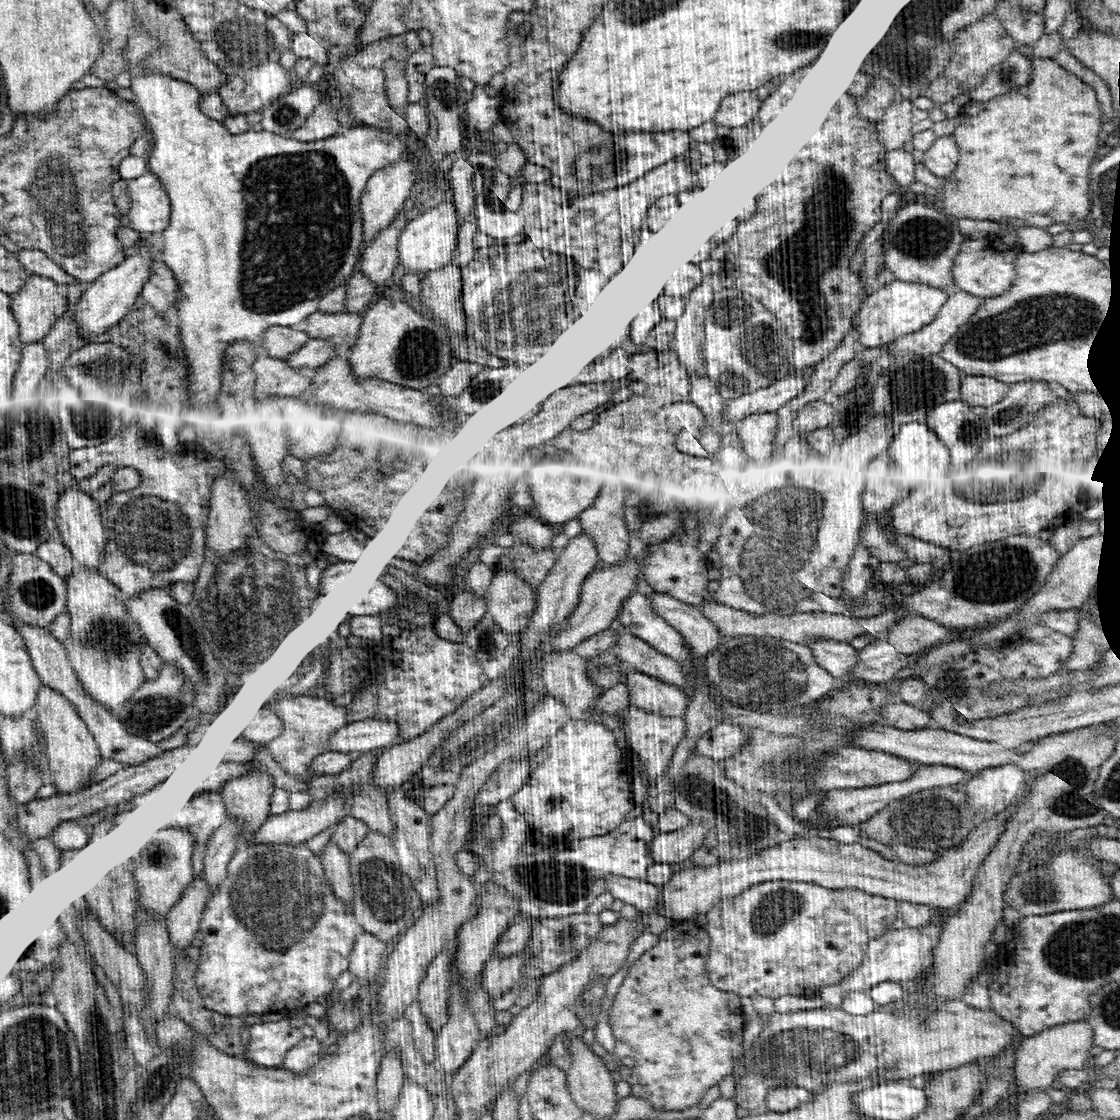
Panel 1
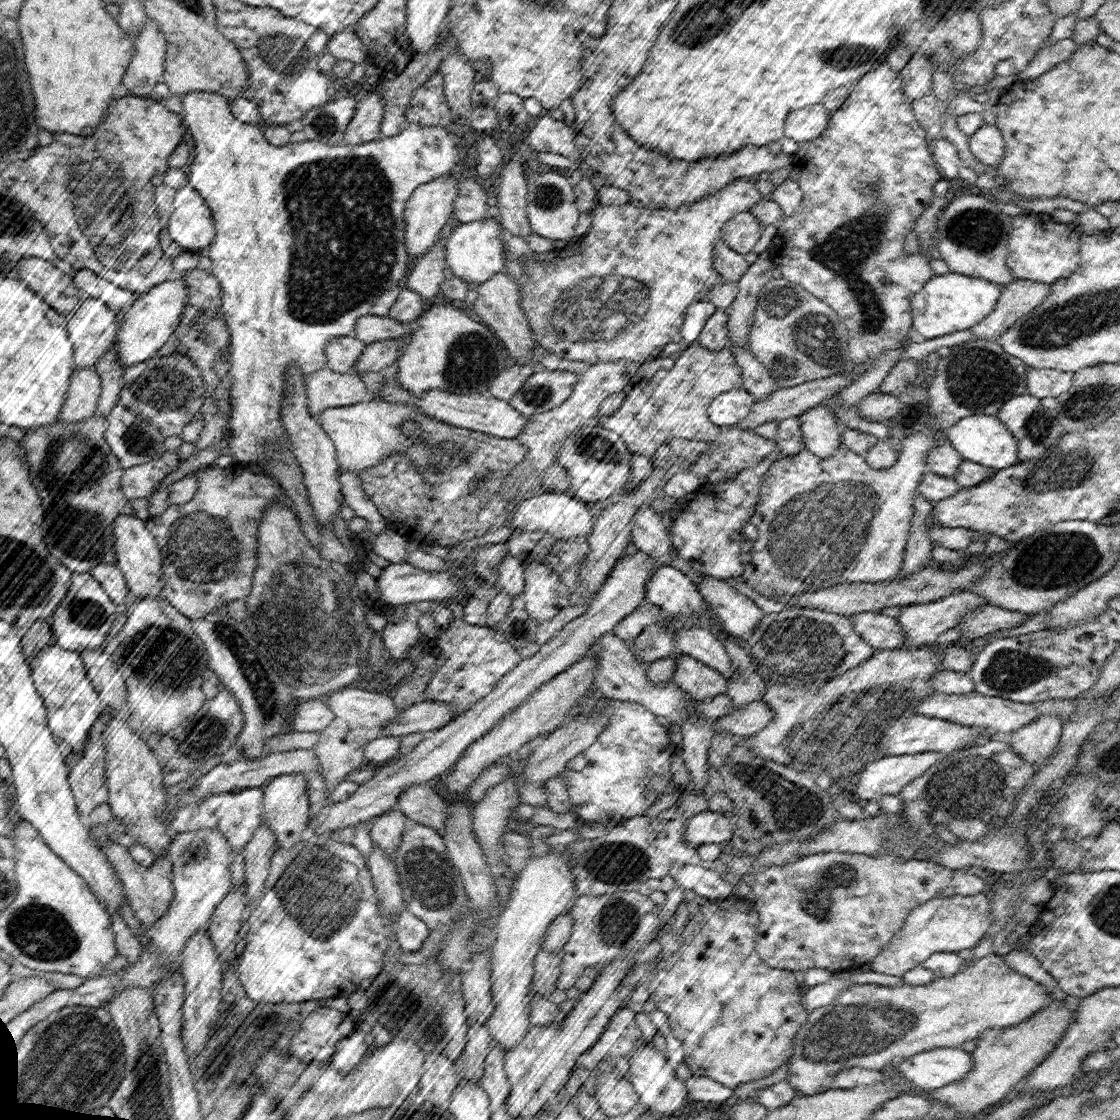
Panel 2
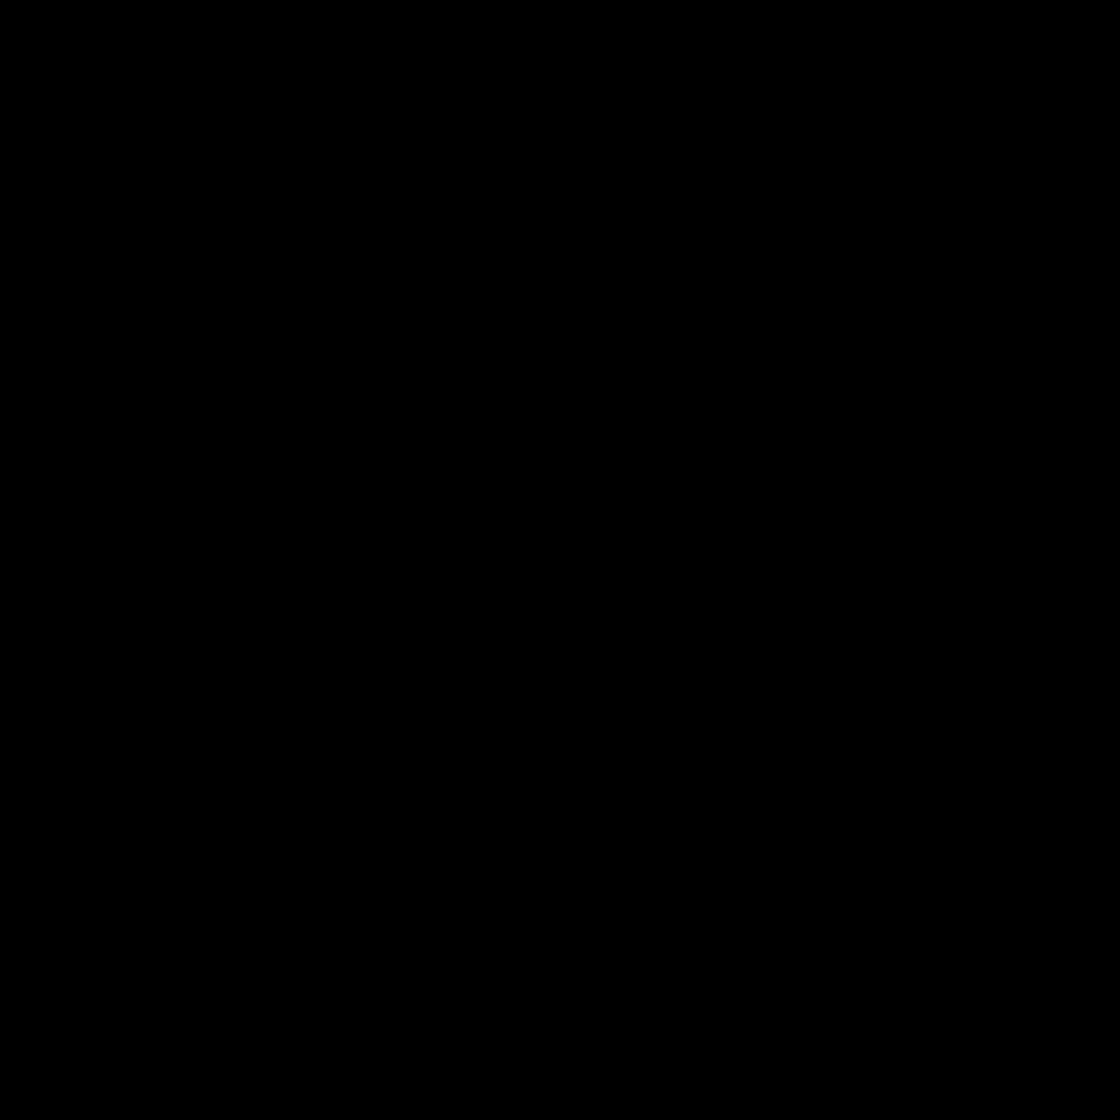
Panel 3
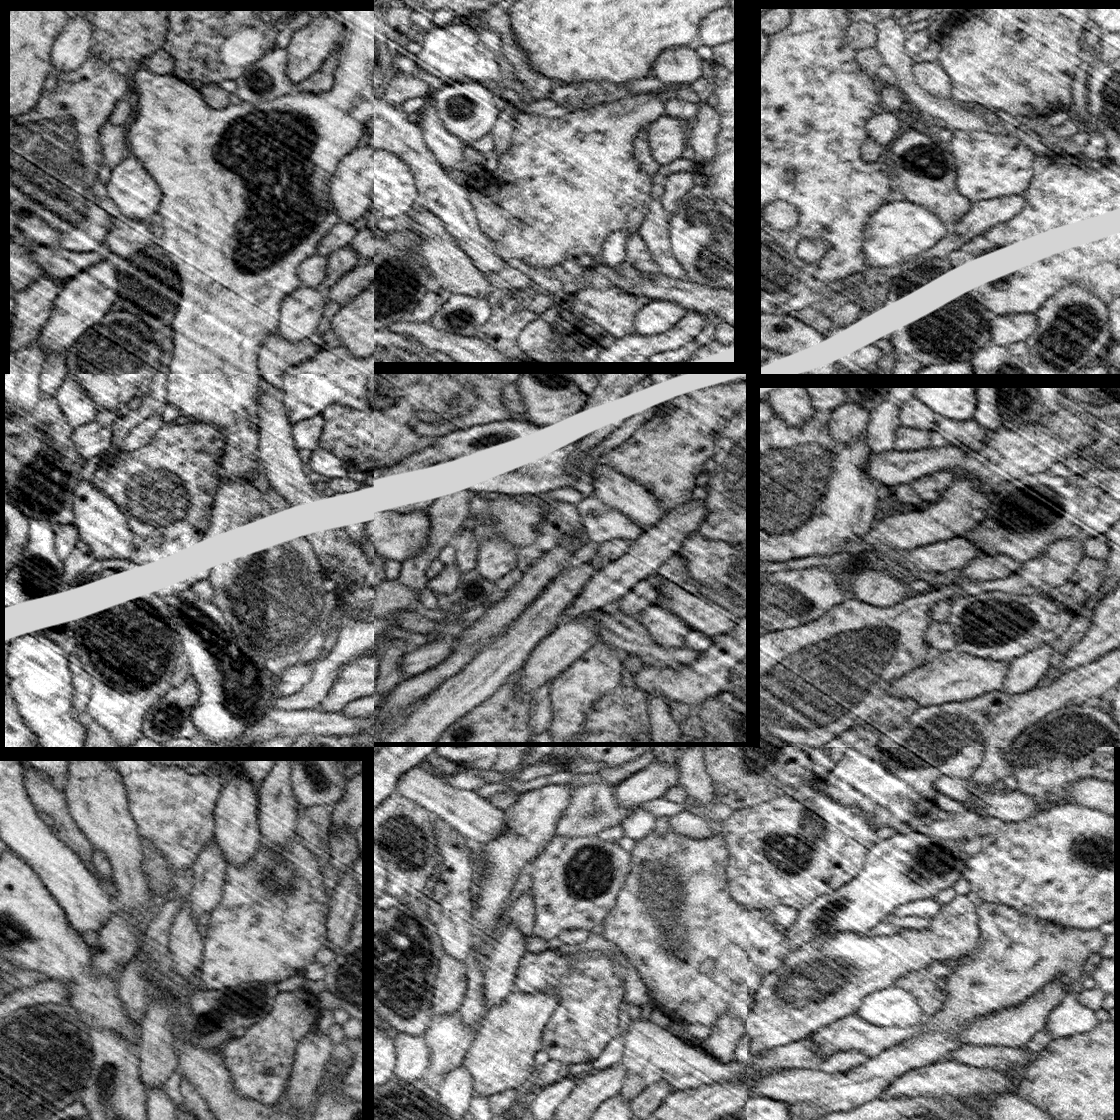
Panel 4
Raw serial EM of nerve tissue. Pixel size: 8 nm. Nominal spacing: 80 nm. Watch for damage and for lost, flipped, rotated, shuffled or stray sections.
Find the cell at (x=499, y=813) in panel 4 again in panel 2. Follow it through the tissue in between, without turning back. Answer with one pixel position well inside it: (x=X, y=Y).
(x=423, y=805)

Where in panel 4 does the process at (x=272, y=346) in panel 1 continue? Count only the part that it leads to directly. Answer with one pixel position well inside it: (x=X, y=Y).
(x=301, y=313)

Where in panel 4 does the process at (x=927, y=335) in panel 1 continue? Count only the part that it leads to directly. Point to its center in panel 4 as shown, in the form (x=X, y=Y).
(x=983, y=215)

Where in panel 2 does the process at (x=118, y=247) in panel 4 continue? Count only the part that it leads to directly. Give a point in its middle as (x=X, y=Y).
(x=204, y=290)

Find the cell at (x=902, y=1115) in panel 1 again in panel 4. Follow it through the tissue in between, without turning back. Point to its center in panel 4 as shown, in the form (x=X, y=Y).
(x=891, y=1006)

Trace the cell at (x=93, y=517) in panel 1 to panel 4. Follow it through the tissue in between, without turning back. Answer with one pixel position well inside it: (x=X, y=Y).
(x=104, y=528)

